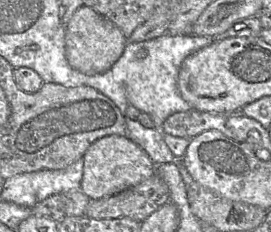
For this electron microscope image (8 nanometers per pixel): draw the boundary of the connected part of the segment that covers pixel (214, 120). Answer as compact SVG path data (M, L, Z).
M190 109L170 115L163 122L160 130L163 134L192 139L204 131L221 129L226 118L231 115L240 116L241 112L236 110L227 113L212 113Z

